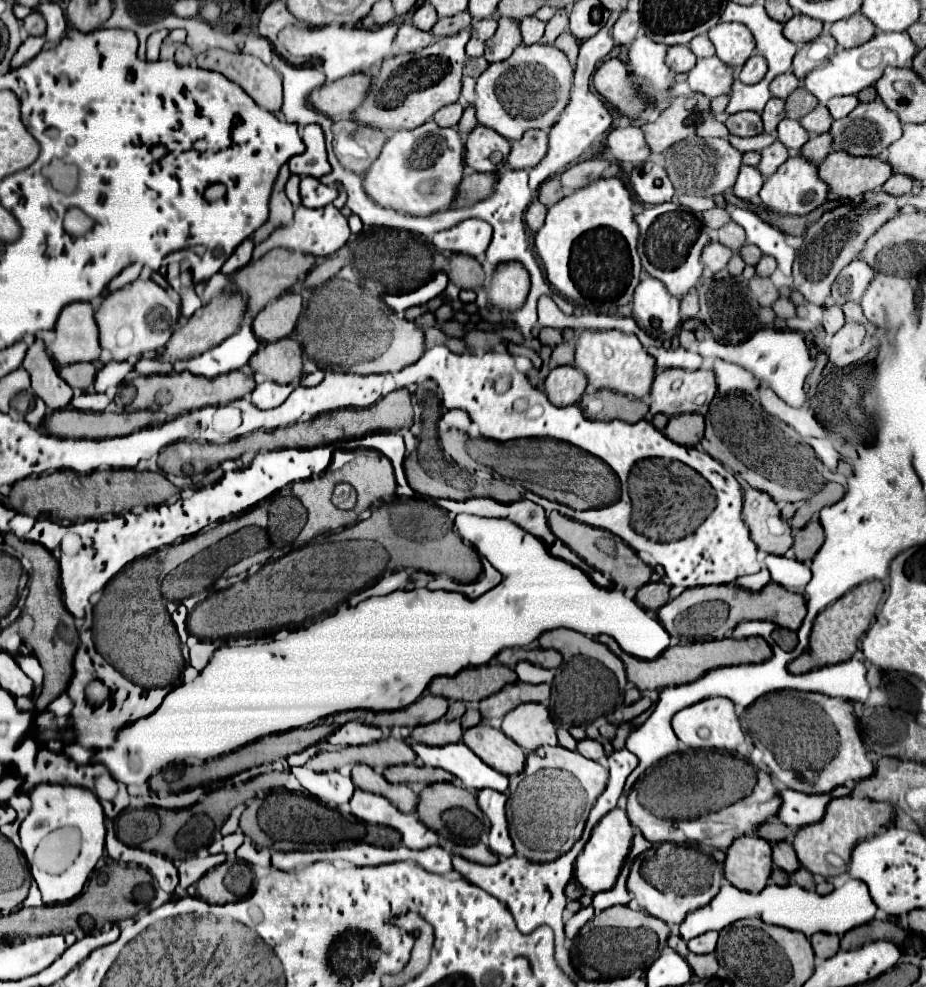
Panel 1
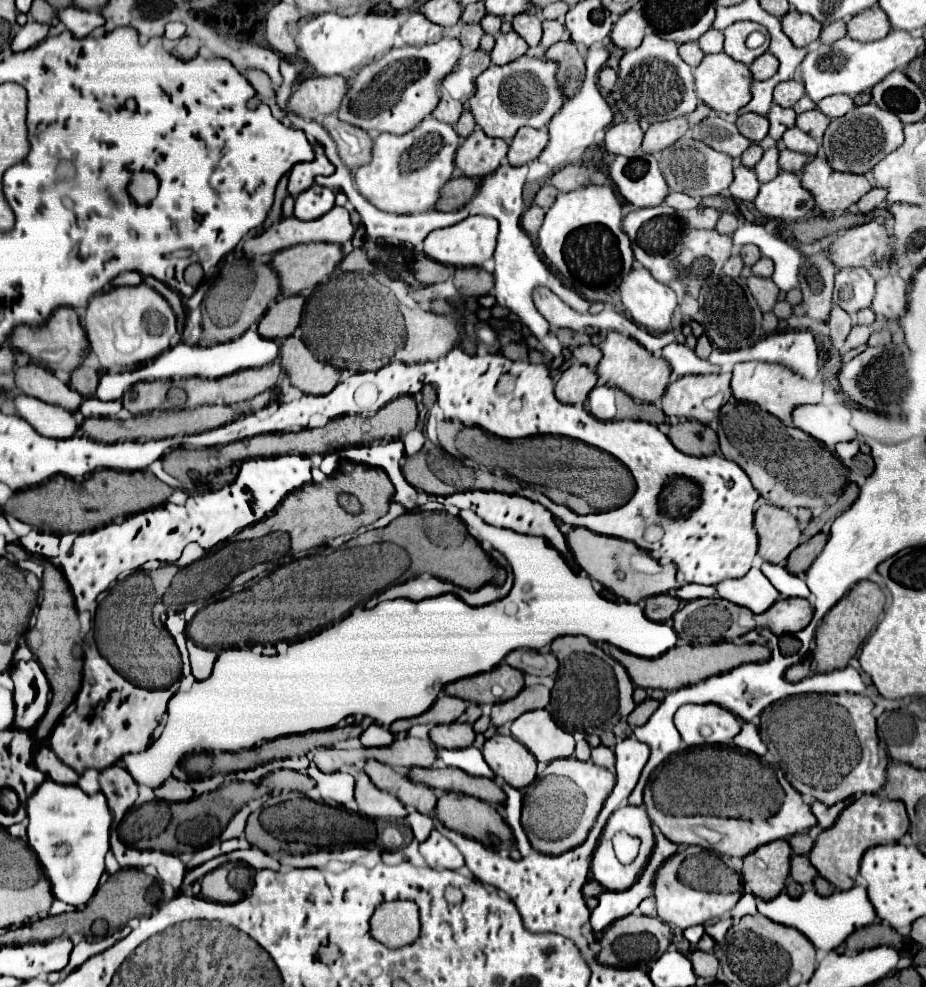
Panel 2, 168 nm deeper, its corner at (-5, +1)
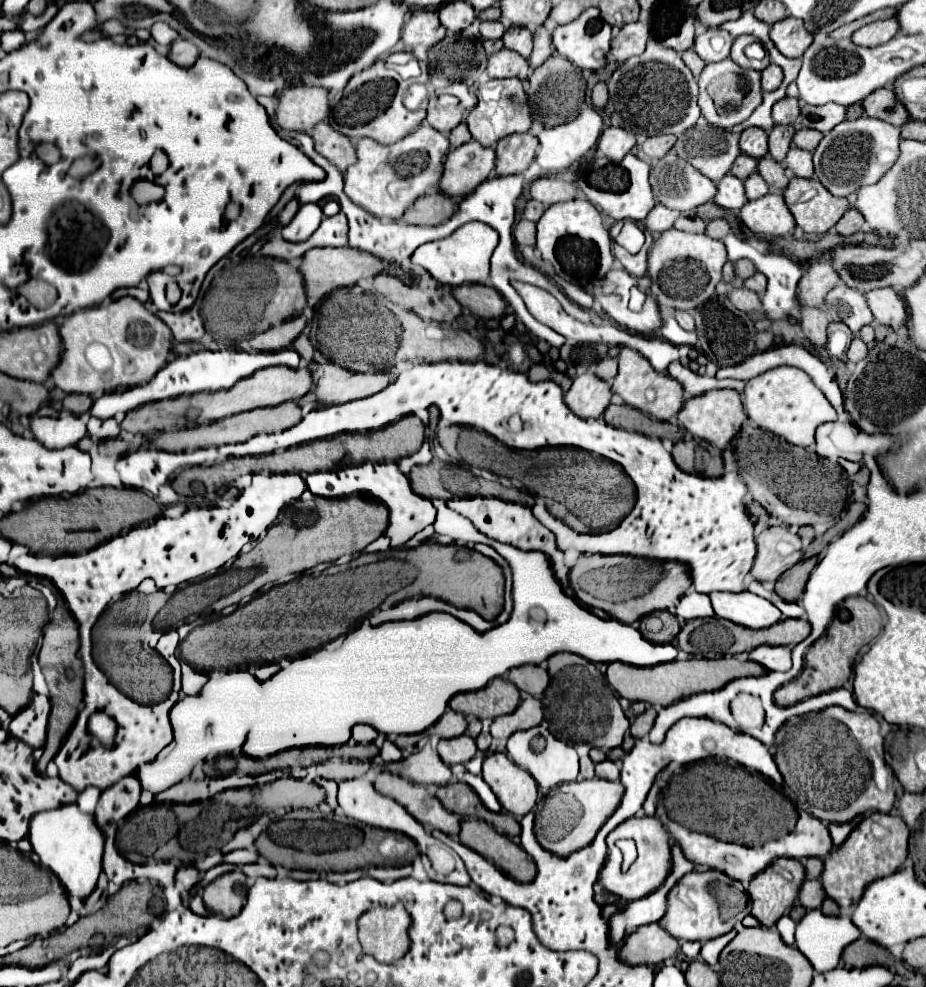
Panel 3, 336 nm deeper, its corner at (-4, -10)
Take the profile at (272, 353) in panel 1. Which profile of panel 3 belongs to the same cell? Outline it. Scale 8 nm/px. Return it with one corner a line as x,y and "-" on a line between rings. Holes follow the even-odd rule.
335,365
335,377
323,375
315,383
315,395
323,405
339,405
353,399
365,399
367,395
375,395
377,391
385,389
393,381
393,377
395,375
389,371
353,373

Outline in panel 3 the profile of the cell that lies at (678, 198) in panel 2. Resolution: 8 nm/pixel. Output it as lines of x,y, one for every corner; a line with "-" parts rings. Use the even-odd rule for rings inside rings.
657,203
653,207
653,211
649,211
649,215
643,219
643,229
647,229
653,235
657,235
657,233
667,231
669,227
673,227
673,223
675,223
675,219
679,215
681,215
679,211
671,211
671,209
667,209
667,207

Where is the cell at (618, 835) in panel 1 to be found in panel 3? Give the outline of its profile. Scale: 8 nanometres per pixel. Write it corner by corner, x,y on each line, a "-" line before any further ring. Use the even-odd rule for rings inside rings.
631,817
625,823
621,823
615,831
609,833
607,837
607,845
609,845
609,857
607,863
601,871
601,883
607,891
615,893
617,897
625,899
625,901
635,901
641,899
645,895
649,895
651,891
655,891
657,887
661,887
671,871
671,843
669,843
669,833
665,831
663,823
657,817
-
619,839
633,839
637,843
637,859
635,863
623,873
621,871
621,851
617,849
617,841

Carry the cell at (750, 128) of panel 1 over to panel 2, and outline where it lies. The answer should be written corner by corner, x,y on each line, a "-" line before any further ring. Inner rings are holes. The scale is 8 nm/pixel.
742,114
738,116
736,126
740,134
744,134
752,142
758,142
768,134
768,118
760,114

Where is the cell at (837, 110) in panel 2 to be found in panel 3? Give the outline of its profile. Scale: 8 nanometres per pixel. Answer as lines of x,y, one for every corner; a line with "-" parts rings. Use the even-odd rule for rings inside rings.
827,103
823,107
801,105
801,115
803,115
803,127
829,133
837,123
845,119
845,107
841,107
839,103

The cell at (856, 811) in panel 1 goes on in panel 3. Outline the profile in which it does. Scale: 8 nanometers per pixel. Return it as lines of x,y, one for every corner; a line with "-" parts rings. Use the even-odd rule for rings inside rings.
885,813
867,815
857,825
857,829
851,831
847,841
841,847
837,847
837,851
831,853
831,857
825,861
821,883
823,883
823,889
827,891
827,897
831,897
841,909
849,909
851,905
855,905
861,899
861,895
869,883
895,873
905,863
907,841
909,841
909,829
901,817
885,815
-
873,823
887,827
889,835
885,839
875,839
871,833

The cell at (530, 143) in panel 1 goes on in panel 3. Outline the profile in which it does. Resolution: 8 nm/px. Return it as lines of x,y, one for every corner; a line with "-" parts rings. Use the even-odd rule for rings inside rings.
513,133
507,139
499,139
495,147
495,173
515,175
529,167
537,153
537,137
533,133

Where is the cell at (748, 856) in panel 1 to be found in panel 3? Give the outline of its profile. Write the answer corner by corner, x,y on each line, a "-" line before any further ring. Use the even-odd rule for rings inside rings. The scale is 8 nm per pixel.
775,859
763,873
759,873
749,885
751,915
765,927
773,927
797,899
799,887
805,881
805,867
797,859
-
779,867
791,871
793,881
781,877

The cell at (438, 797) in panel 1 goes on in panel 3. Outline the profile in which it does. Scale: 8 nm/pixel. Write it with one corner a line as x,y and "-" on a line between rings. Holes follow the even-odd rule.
467,819
461,823
459,841
469,849
477,851
503,873
511,875
519,883
531,883
537,875
535,863
525,849
505,835
499,835
491,825
479,819

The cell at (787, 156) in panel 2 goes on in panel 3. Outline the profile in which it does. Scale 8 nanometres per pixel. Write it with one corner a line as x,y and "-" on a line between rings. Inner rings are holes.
765,155
763,159
759,159
759,163
757,163
757,173
765,179
765,183
767,183
771,189
777,189
777,191
781,191
781,189
789,183
789,179
787,179
785,173
783,173
783,165
777,163
771,155

